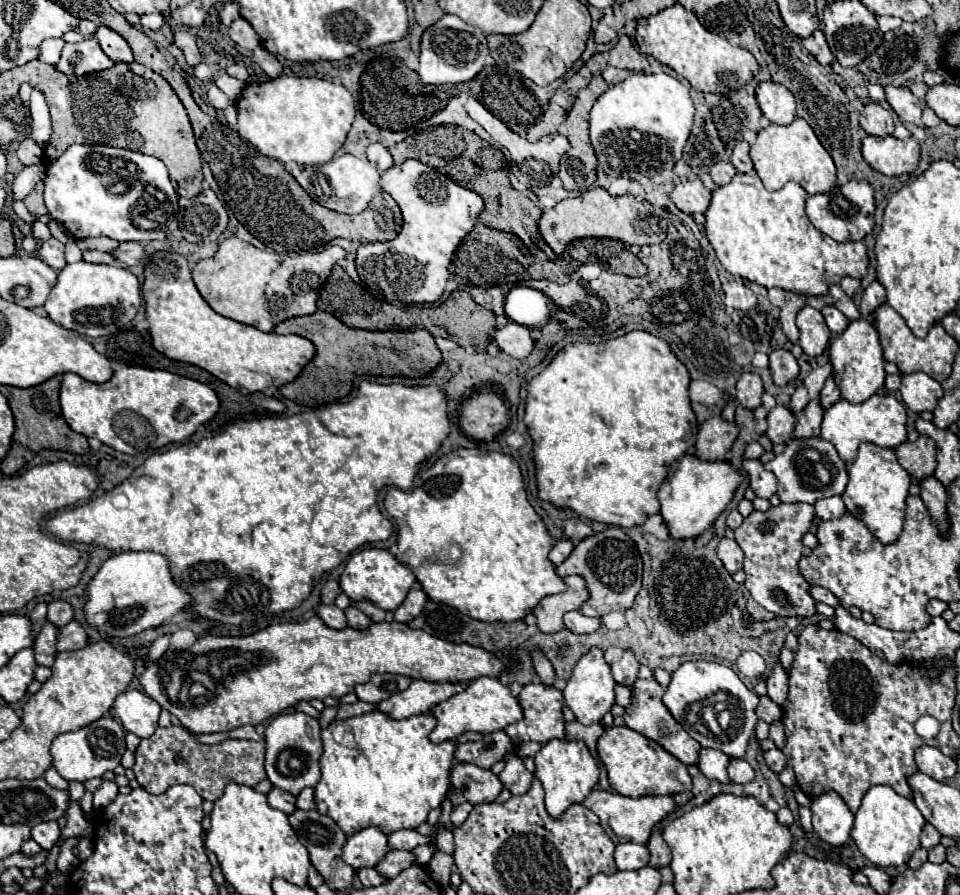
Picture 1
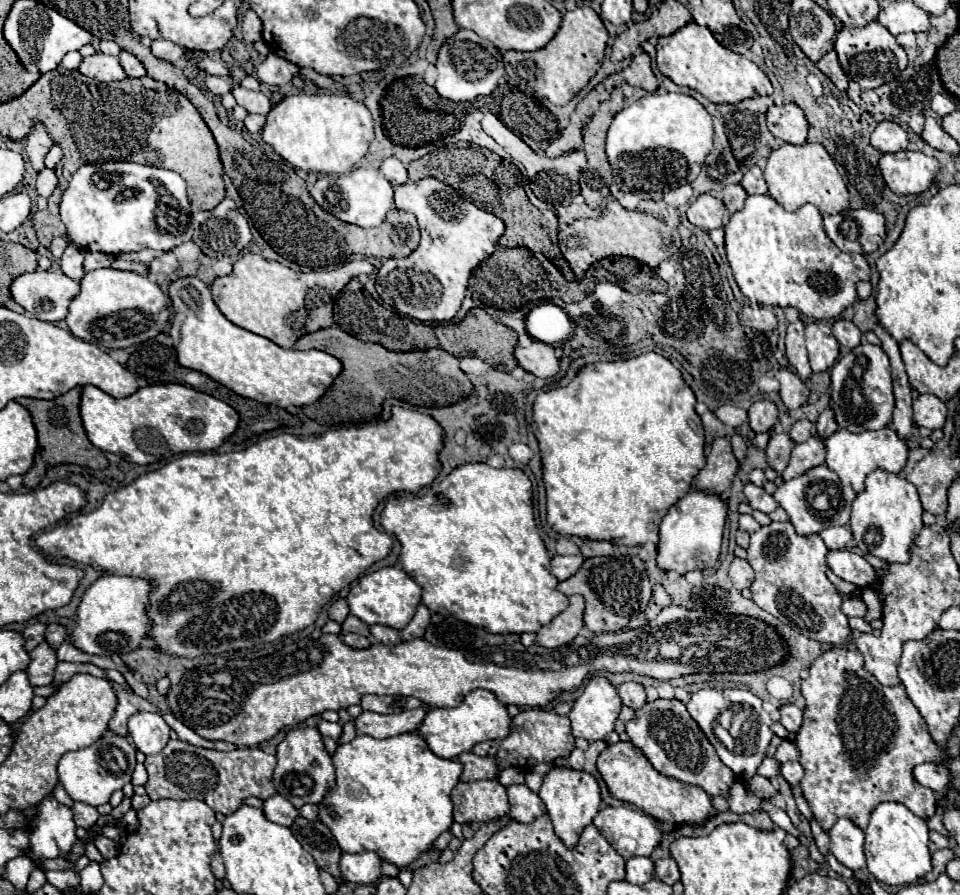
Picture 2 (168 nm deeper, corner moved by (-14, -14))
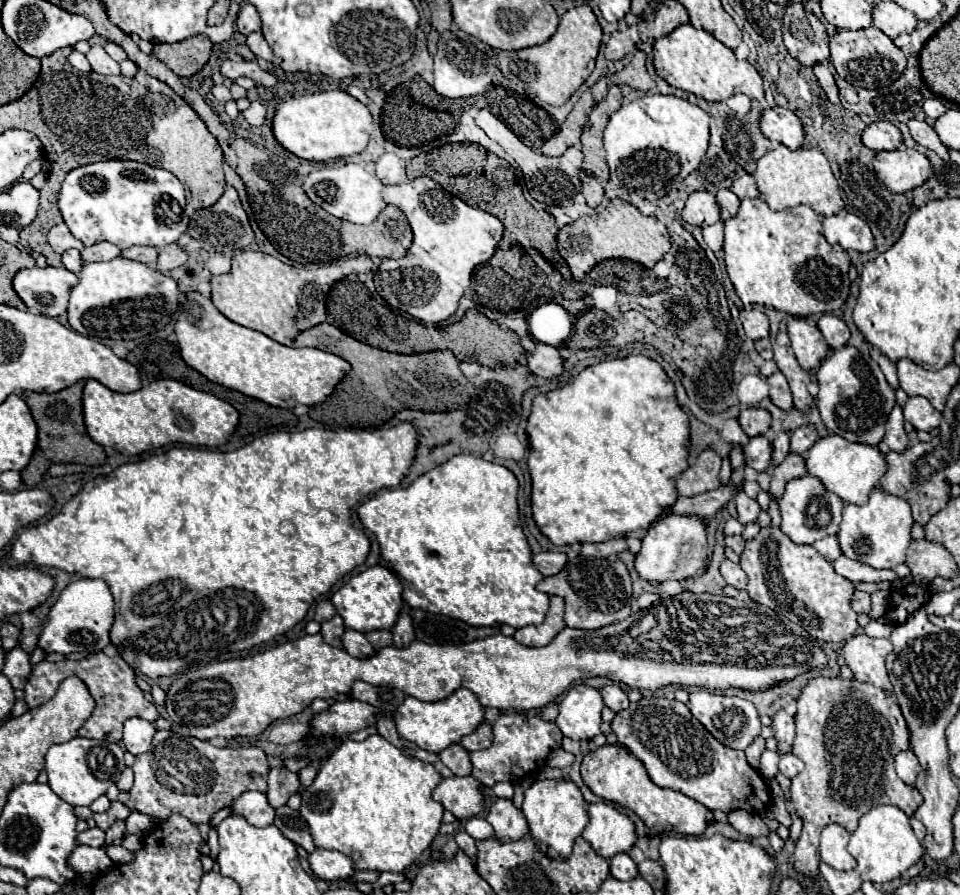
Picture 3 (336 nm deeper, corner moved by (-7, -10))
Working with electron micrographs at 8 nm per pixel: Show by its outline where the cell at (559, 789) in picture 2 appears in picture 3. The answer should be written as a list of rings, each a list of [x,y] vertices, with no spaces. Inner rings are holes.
[[[537,780],[525,790],[523,814],[529,822],[529,832],[537,840],[537,846],[553,858],[567,858],[573,850],[575,838],[585,830],[589,822],[587,802],[579,786],[571,780]]]

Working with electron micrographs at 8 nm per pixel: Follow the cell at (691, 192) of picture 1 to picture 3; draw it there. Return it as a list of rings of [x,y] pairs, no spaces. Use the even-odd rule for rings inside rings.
[[[693,192],[681,212],[683,220],[693,226],[709,226],[719,222],[719,204],[711,192]]]

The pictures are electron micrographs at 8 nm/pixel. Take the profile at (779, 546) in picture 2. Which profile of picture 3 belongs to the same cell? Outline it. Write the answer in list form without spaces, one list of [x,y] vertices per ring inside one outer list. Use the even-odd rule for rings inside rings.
[[[761,528],[761,532],[745,544],[741,568],[749,578],[747,594],[751,600],[787,616],[815,640],[845,642],[859,628],[857,614],[849,608],[853,582],[835,574],[833,566],[813,546],[795,544],[781,528]]]

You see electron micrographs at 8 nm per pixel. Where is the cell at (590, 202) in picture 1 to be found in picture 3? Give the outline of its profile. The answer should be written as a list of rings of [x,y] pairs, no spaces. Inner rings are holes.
[[[613,198],[605,202],[605,206],[593,216],[583,216],[567,226],[563,226],[557,234],[557,250],[565,258],[571,268],[575,280],[583,280],[583,276],[599,262],[609,258],[627,258],[643,264],[645,268],[653,268],[657,260],[669,252],[669,232],[667,228],[653,216],[643,216],[635,206]]]

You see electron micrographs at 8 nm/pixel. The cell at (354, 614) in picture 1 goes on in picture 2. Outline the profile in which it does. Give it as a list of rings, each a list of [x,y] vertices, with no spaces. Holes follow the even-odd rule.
[[[348,616],[348,618],[342,622],[340,634],[344,634],[344,632],[356,632],[356,634],[362,634],[362,636],[370,636],[368,626],[366,626],[362,620],[358,620],[356,616]]]

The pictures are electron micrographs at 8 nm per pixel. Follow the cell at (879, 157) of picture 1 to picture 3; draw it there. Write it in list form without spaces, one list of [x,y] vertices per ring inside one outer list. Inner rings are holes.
[[[911,148],[877,152],[873,166],[879,180],[895,194],[905,194],[921,186],[931,172],[927,156]]]

